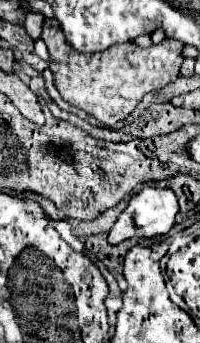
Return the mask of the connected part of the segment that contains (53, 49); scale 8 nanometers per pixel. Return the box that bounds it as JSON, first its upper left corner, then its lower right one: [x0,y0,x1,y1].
[41,19,183,127]

